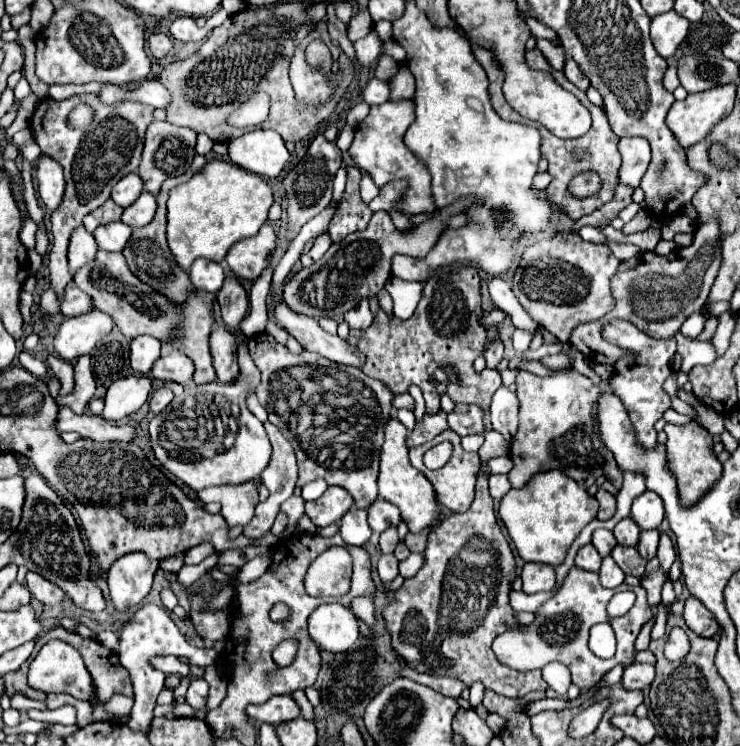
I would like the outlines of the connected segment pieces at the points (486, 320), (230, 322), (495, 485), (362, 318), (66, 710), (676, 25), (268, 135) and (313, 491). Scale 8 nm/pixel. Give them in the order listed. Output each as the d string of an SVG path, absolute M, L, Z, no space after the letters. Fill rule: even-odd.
M491 311L491 313L485 313L485 317L483 317L483 325L485 327L491 327L491 325L501 325L505 319L507 319L509 315L505 313L505 311Z
M227 269L227 279L223 283L223 289L217 293L217 301L219 301L221 317L225 325L229 329L237 329L249 311L249 297L243 285L231 277L229 269Z
M491 475L489 477L489 493L495 501L499 501L509 489L511 489L511 483L509 483L507 475Z
M361 299L361 303L359 303L355 309L347 311L347 313L345 313L345 321L349 323L351 329L357 329L357 331L367 329L367 327L373 323L373 315L371 315L371 311L369 311L367 299Z
M65 705L56 710L40 711L31 709L25 716L36 721L60 723L64 725L76 724L76 709L71 705Z
M675 11L661 13L651 21L651 39L661 57L675 55L677 47L683 43L689 31L689 21Z
M253 129L227 143L229 159L257 175L277 177L289 159L285 141L269 129Z
M315 479L305 485L301 490L301 495L306 501L318 499L326 491L328 484L323 479Z

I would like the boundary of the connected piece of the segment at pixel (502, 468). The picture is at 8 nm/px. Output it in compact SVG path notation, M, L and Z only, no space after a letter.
M505 455L505 457L489 461L489 467L491 467L491 473L509 473L513 469L513 461Z

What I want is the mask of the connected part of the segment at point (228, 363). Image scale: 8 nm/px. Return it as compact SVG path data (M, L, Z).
M223 325L215 327L211 333L211 355L217 379L221 383L229 383L239 375L237 355L233 353L237 353L237 337L229 333Z

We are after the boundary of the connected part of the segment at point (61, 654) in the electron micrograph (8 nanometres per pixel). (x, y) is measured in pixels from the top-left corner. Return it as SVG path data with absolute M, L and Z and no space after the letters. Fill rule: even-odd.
M51 639L41 647L39 655L29 665L27 683L29 683L29 687L45 691L45 693L69 693L69 695L85 699L85 701L91 701L91 697L93 697L93 693L91 693L93 683L89 683L89 671L85 671L81 653L61 639Z

